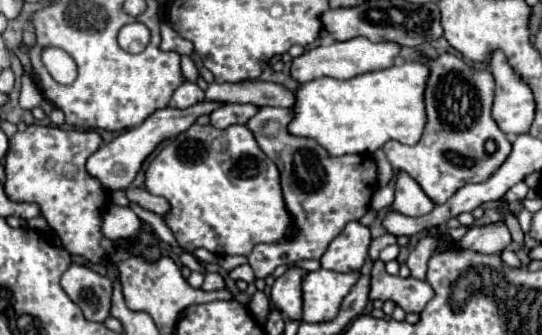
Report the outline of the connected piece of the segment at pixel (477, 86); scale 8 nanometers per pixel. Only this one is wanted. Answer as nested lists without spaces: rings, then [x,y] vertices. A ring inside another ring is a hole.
[[[454,54],[422,58],[422,62],[430,68],[424,90],[428,116],[424,134],[414,146],[390,140],[384,152],[394,172],[408,172],[434,204],[444,204],[462,186],[490,178],[508,158],[512,144],[490,114],[494,100],[494,78],[490,70],[474,70]]]

